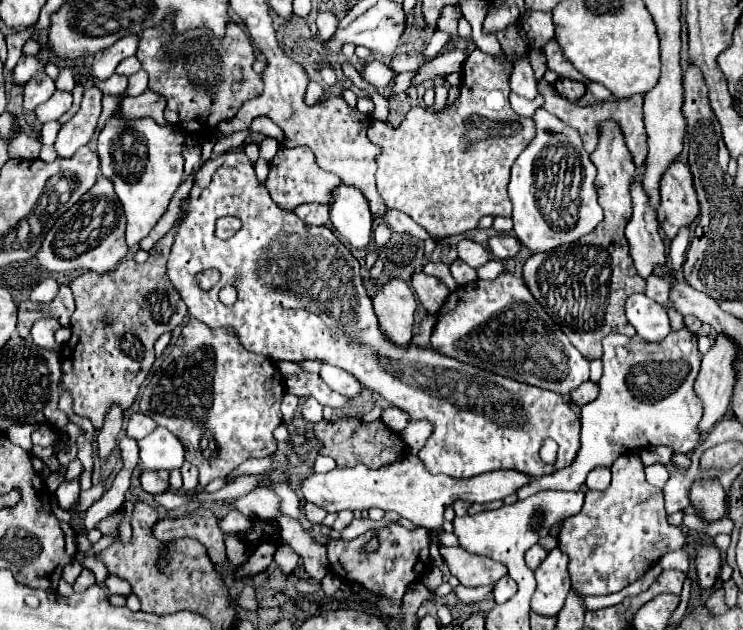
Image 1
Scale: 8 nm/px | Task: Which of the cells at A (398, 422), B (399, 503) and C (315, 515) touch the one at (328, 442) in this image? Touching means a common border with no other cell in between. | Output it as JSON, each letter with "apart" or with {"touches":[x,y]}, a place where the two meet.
{"A":{"touches":[388,426]},"B":{"touches":[371,468]},"C":"apart"}

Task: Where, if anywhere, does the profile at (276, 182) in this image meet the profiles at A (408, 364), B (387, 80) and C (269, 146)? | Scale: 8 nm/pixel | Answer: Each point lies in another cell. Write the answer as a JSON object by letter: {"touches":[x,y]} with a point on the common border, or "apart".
{"A":{"touches":[275,202]},"B":"apart","C":{"touches":[274,155]}}

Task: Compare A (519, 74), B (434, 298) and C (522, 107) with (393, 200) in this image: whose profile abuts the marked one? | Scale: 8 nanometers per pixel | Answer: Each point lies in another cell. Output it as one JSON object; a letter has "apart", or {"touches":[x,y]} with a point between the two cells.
{"A":{"touches":[509,76]},"B":"apart","C":{"touches":[514,110]}}

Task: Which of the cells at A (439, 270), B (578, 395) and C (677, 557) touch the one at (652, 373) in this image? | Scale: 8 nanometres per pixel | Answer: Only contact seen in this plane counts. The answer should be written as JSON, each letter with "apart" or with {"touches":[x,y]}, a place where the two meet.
{"A":"apart","B":{"touches":[595,398]},"C":"apart"}

